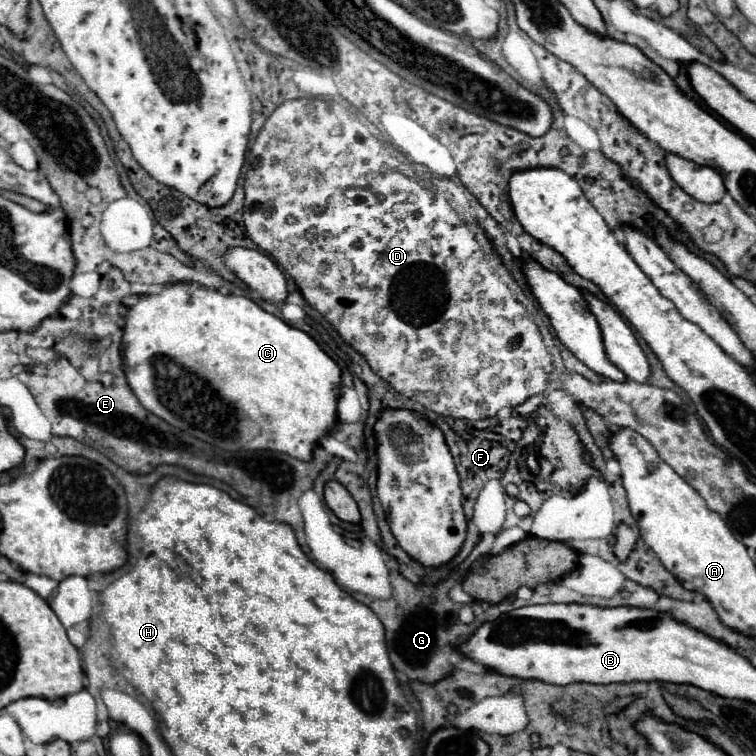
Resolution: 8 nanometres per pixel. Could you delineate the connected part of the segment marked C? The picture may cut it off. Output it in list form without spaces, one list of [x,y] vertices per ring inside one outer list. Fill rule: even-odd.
[[[167,284],[159,294],[141,294],[125,314],[121,352],[127,384],[139,402],[171,426],[217,448],[275,450],[297,460],[309,460],[321,436],[335,426],[339,366],[311,336],[265,312],[245,296],[223,296],[197,284]],[[245,420],[257,428],[251,438],[245,436]]]

